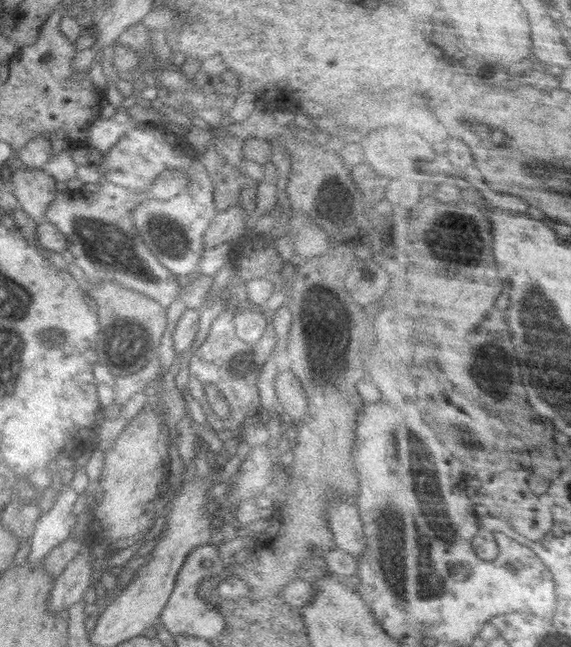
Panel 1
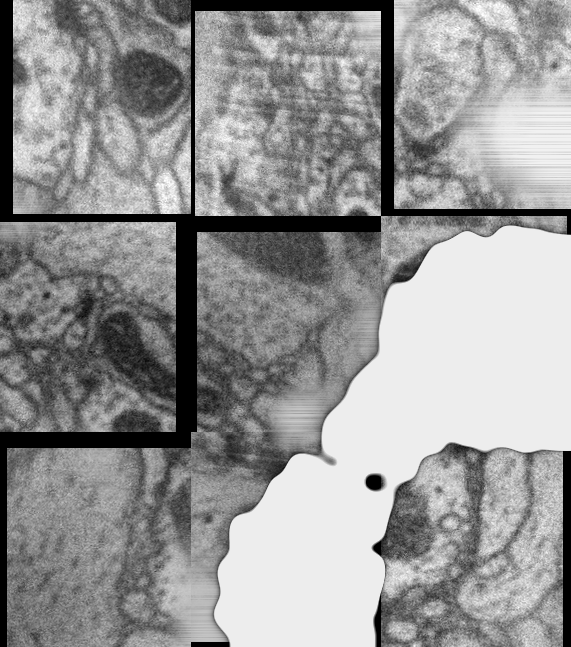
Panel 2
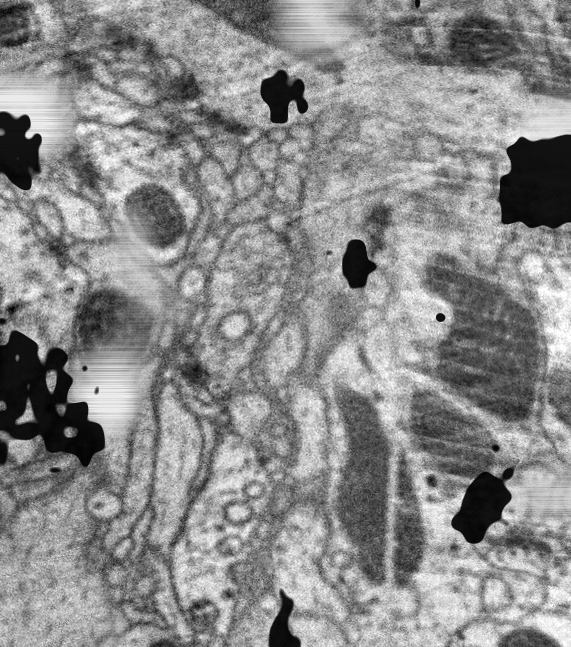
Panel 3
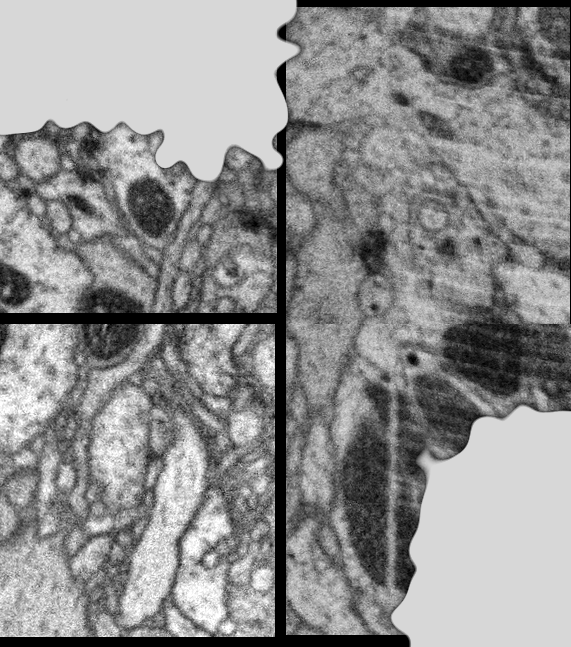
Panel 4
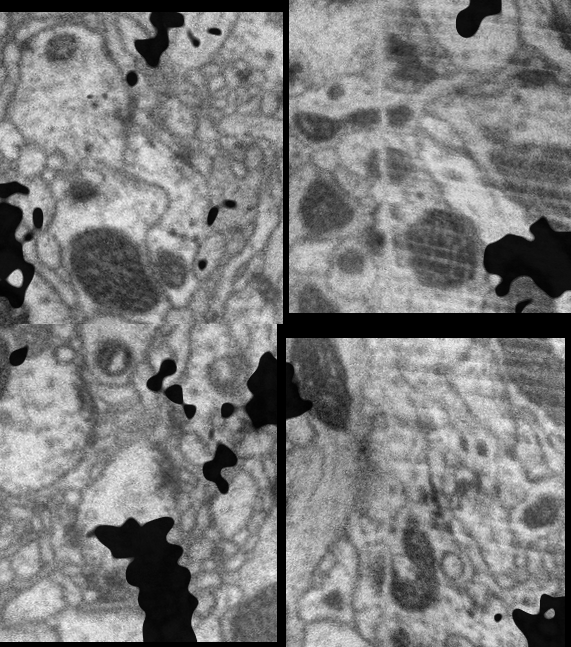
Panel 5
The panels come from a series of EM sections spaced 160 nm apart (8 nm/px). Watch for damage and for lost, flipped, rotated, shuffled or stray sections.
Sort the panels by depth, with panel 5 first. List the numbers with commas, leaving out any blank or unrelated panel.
5, 1, 4, 3, 2

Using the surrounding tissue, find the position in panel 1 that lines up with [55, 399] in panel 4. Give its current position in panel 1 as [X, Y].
[72, 405]

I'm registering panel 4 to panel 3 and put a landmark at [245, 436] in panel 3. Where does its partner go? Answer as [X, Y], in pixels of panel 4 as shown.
[241, 423]

